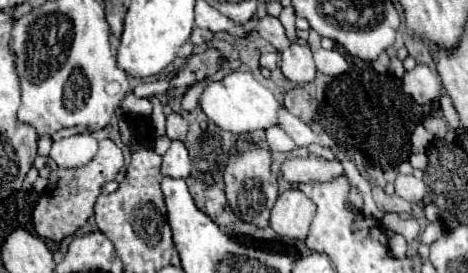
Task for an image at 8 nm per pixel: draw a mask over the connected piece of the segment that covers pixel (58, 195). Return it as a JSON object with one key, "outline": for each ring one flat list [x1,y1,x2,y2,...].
{"outline":[[102,139,94,159,76,169,54,169,48,177,48,187,34,207,34,231,52,241,62,241,74,235,94,215,94,203,102,193,102,185,116,179,116,173,124,165,124,155,110,139]]}

